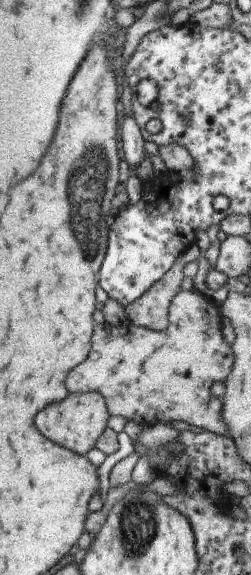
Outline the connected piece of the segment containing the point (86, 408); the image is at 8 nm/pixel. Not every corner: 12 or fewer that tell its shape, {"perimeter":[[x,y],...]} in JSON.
{"perimeter":[[98,391],[68,394],[36,414],[50,440],[86,455],[110,417]]}

